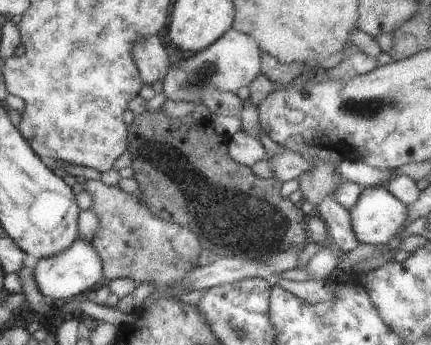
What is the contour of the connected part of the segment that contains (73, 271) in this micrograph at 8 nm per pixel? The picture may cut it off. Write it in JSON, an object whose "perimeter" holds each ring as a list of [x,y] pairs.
{"perimeter":[[[78,238],[67,249],[62,250],[59,254],[52,257],[37,259],[33,268],[33,280],[37,286],[37,290],[43,297],[65,298],[73,297],[80,292],[85,292],[89,288],[93,288],[97,284],[97,280],[101,277],[100,260],[95,254],[90,243],[83,242]]]}

